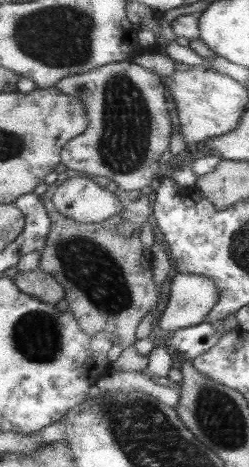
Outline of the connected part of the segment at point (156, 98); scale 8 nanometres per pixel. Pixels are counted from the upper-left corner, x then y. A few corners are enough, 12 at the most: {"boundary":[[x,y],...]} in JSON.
{"boundary":[[129,60],[55,87],[90,123],[69,170],[154,187],[169,150],[161,77]]}

